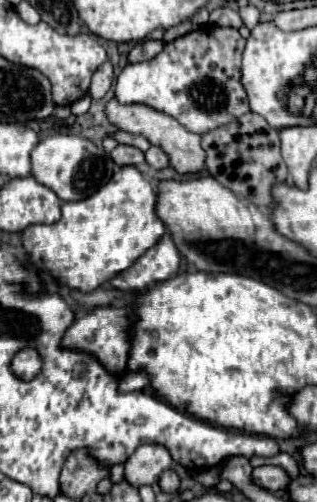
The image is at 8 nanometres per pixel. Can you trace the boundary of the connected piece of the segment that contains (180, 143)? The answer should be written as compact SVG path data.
M110 99L106 103L106 117L112 125L116 125L118 129L122 131L128 131L128 133L134 133L134 135L142 135L146 137L152 145L158 145L162 147L168 157L170 157L170 165L186 175L186 173L198 173L204 169L204 149L200 145L200 135L196 133L190 133L186 131L174 117L166 115L166 113L160 113L160 111L154 111L152 107L148 105L142 105L142 103L130 103L130 105L122 105L118 103L116 99Z

